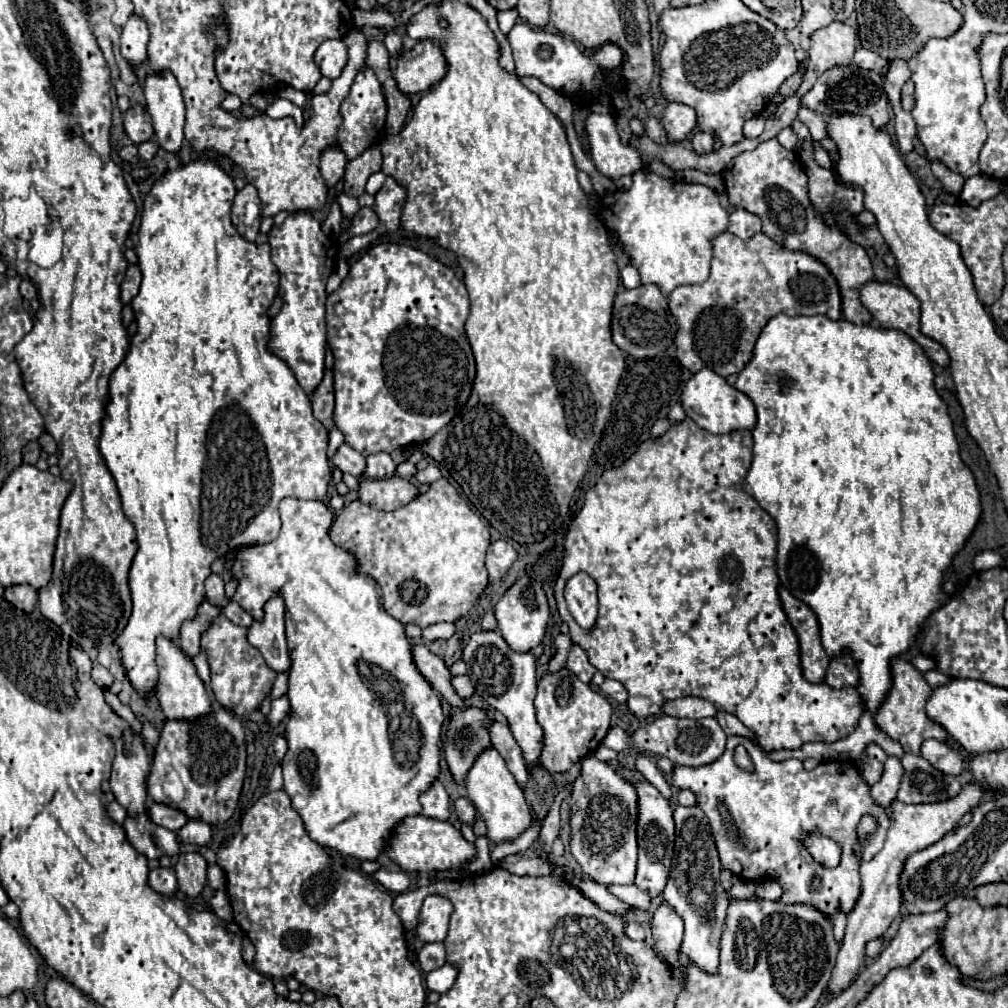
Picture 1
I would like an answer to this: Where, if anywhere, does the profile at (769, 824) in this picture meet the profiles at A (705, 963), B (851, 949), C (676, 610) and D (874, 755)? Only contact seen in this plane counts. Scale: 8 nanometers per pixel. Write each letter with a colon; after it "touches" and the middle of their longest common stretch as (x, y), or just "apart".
A: touches (712, 834)
B: touches (869, 860)
C: touches (759, 745)
D: touches (862, 774)

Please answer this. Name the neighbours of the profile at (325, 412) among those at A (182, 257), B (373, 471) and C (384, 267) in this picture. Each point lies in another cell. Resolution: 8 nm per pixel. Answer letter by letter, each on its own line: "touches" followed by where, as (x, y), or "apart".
A: touches (316, 417)
B: apart
C: touches (333, 398)

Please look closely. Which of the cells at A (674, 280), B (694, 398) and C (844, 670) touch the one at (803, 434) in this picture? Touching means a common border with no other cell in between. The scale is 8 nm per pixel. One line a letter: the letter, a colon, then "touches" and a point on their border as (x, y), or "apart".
A: apart
B: touches (752, 403)
C: touches (854, 663)

